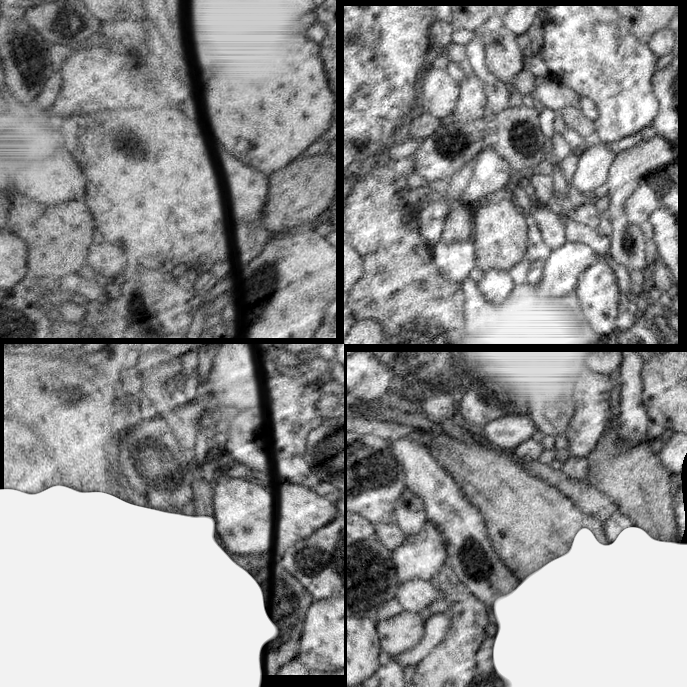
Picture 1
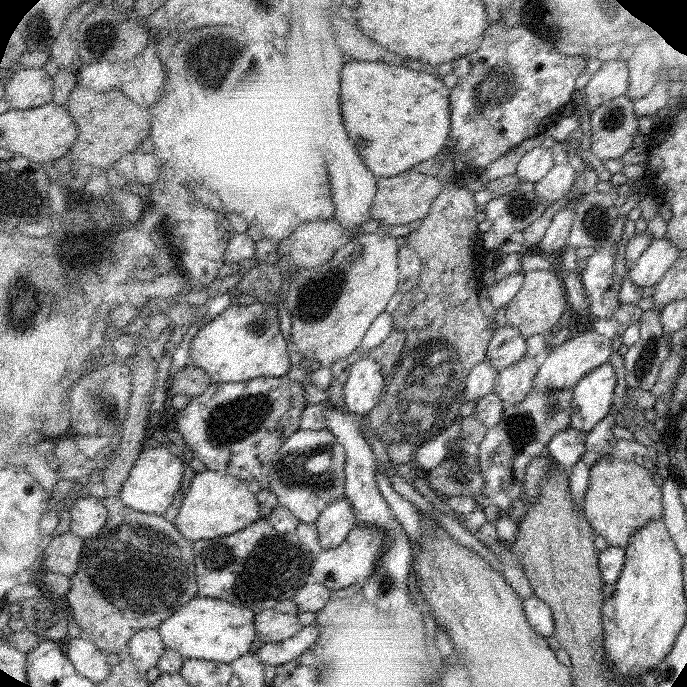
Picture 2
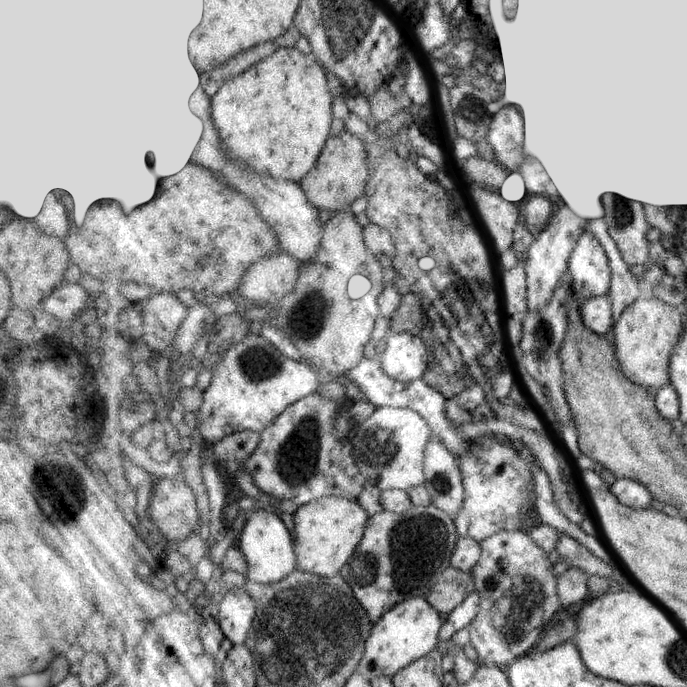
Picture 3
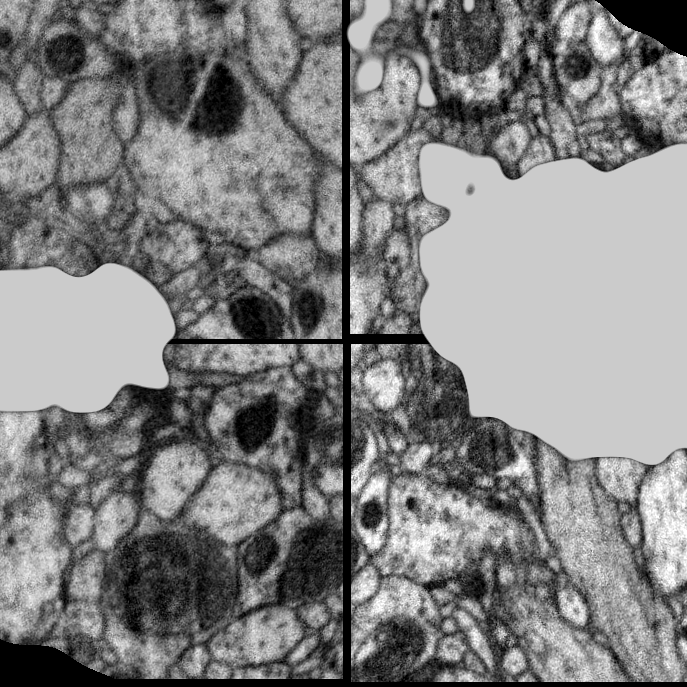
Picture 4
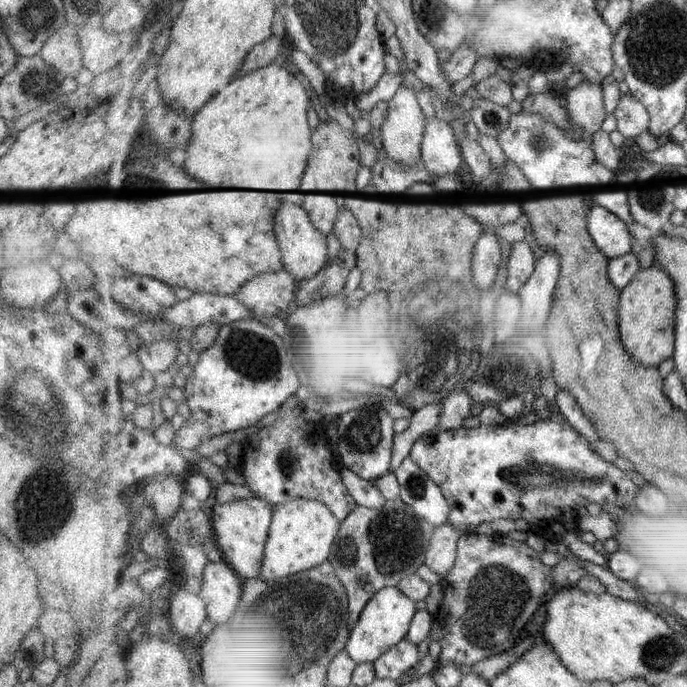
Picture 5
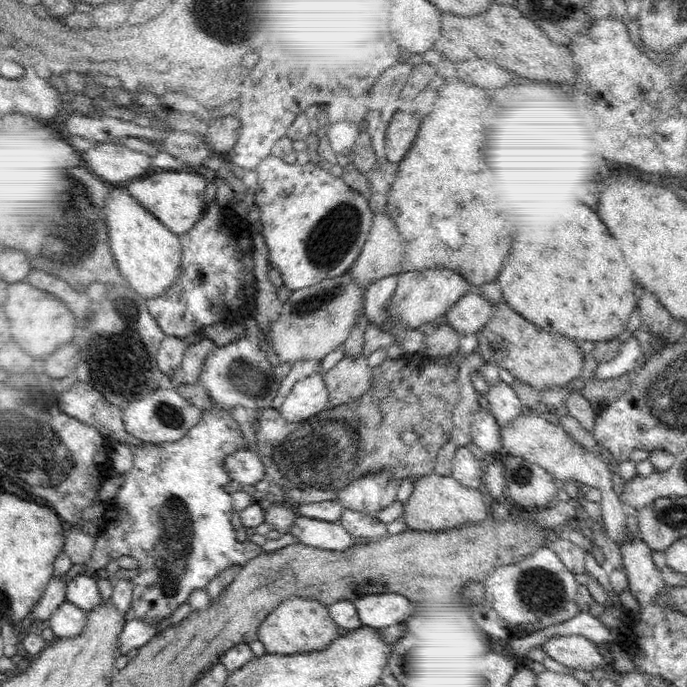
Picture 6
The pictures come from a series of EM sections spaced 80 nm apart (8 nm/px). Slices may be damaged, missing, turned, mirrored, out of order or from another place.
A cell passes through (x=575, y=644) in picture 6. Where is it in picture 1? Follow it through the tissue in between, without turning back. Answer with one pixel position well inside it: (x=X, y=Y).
(x=596, y=162)

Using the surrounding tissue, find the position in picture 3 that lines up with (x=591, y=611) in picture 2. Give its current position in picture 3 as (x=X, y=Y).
(x=668, y=454)

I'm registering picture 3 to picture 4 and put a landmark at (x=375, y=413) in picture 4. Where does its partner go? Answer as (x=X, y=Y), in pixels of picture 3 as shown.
(x=404, y=390)

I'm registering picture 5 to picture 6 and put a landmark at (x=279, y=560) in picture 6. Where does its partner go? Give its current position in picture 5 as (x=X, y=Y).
(x=565, y=361)

